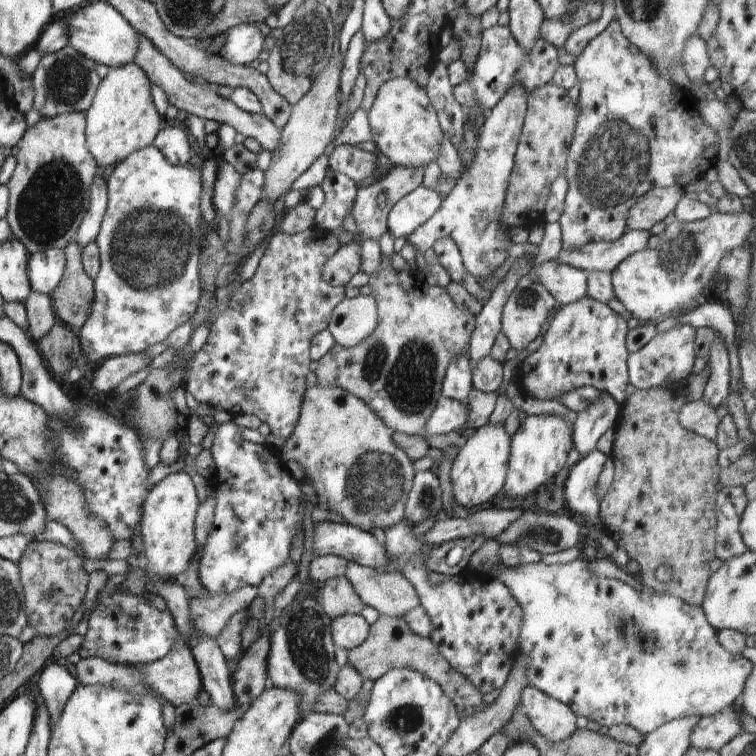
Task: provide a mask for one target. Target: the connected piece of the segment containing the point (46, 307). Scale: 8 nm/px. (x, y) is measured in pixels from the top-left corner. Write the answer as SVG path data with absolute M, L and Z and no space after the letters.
M32 291L22 304L27 312L27 332L38 344L50 332L57 319L51 296Z

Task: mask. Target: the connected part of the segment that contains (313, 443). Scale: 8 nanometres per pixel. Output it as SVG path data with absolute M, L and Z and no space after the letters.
M337 386L306 389L302 397L301 411L293 433L281 449L284 461L294 461L303 468L305 479L309 481L317 495L318 508L334 510L348 525L359 528L387 528L405 520L407 495L413 484L416 470L408 455L392 440L394 431L378 418L372 410L353 394Z

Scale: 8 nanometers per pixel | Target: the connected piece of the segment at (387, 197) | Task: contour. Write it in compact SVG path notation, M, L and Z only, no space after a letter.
M392 166L392 170L381 180L363 188L357 187L357 195L351 210L352 218L356 223L361 239L378 241L388 231L387 218L391 208L403 196L422 184L422 178L426 167L413 169L401 166Z

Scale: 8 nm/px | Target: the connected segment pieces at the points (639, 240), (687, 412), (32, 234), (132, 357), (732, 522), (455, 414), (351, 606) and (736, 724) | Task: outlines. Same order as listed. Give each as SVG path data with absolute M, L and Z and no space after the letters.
M627 230L612 242L594 241L571 251L563 251L556 263L610 274L631 254L646 249L650 237L649 231Z
M704 399L684 403L678 413L678 422L687 431L714 442L718 440L717 428L720 420L716 416L716 409L704 402Z
M71 112L58 115L49 119L41 118L36 125L27 128L22 138L17 142L17 165L15 166L13 175L7 182L6 186L9 188L9 207L6 213L6 222L10 225L14 237L16 237L29 252L33 255L35 252L45 251L48 249L64 248L69 242L76 240L77 230L87 213L89 207L89 190L91 189L92 181L95 180L96 173L99 173L99 164L96 159L90 154L86 144L85 137L85 113L83 112Z
M145 352L108 357L96 370L92 378L92 388L98 392L112 392L125 378L147 365L150 366L150 362L152 359Z
M720 486L715 498L715 556L726 560L740 556L747 548L739 531L739 522L748 503L743 486Z
M441 396L438 399L436 408L426 421L426 435L448 434L448 432L464 426L468 415L469 408L464 403Z
M345 576L328 579L319 592L324 612L332 619L344 613L360 613L364 606Z
M728 707L710 717L702 717L691 734L692 748L720 750L731 738L742 733L741 712Z

